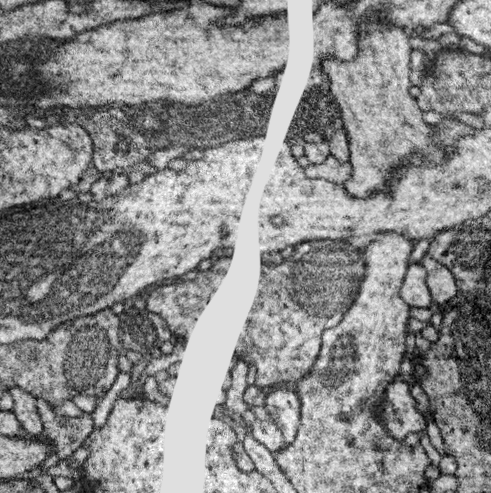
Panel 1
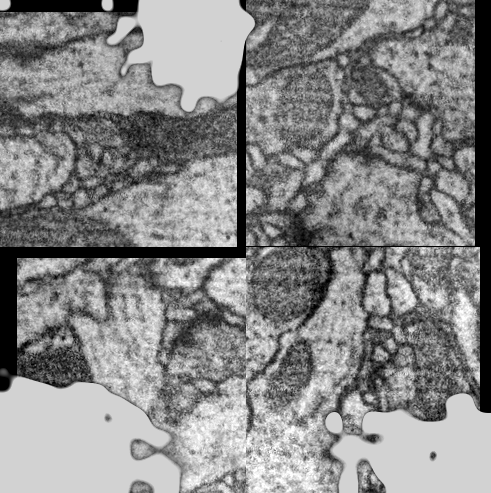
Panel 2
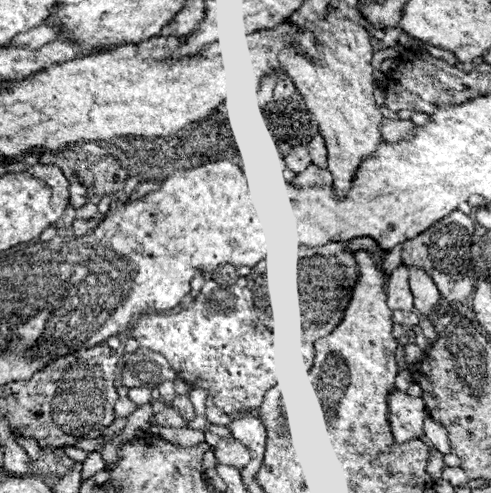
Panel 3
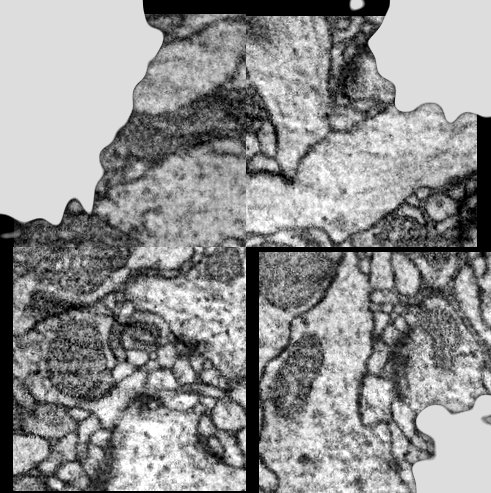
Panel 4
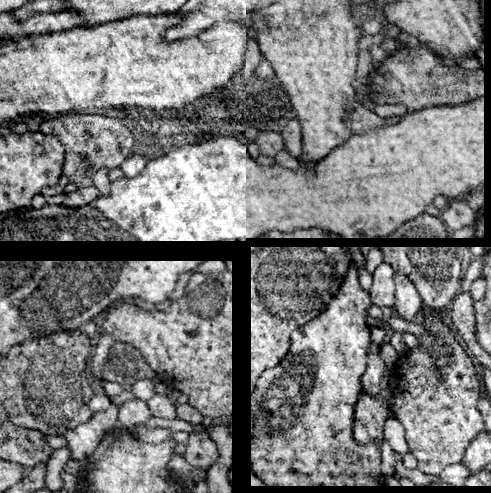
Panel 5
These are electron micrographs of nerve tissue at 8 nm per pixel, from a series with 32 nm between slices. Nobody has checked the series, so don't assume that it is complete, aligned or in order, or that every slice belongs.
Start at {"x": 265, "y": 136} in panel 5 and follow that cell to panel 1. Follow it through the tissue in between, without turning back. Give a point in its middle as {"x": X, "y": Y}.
{"x": 317, "y": 153}

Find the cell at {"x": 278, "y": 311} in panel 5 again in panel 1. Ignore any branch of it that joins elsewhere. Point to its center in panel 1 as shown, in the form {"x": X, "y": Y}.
{"x": 277, "y": 318}

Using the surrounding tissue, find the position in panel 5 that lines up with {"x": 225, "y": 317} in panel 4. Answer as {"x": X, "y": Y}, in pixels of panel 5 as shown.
{"x": 204, "y": 353}

